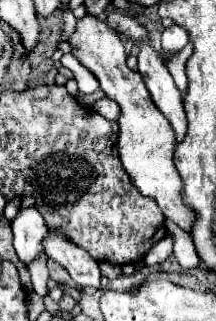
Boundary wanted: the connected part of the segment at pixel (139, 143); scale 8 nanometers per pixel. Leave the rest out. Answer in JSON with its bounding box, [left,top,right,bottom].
[71,16,193,232]

